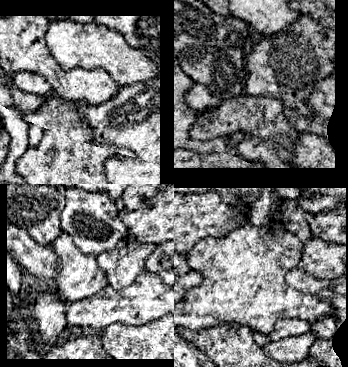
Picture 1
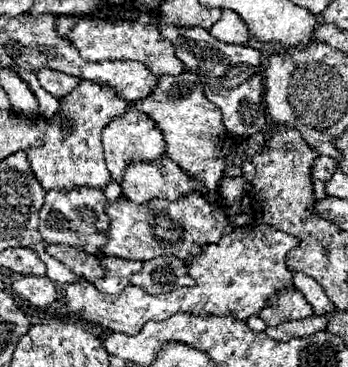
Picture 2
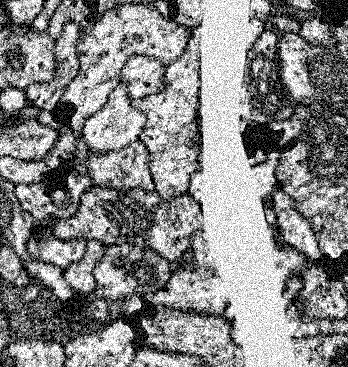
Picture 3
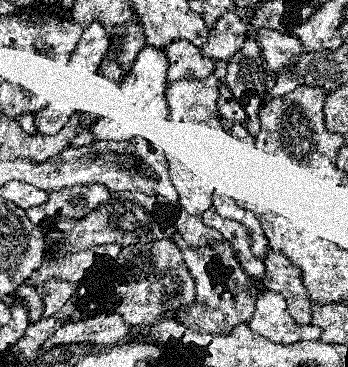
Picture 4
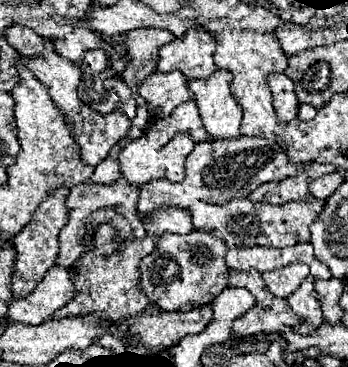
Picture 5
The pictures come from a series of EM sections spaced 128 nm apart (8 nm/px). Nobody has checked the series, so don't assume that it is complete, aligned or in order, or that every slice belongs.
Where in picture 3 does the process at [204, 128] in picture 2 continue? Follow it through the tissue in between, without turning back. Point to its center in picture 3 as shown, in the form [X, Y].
[174, 142]

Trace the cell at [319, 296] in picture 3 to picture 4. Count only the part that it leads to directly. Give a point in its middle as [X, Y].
[283, 276]

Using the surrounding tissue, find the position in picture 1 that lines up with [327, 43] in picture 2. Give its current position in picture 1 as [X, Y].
[298, 8]

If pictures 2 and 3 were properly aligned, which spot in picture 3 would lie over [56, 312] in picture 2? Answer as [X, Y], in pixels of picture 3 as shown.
[26, 326]

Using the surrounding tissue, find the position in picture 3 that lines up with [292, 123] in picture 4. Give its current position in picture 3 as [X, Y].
[321, 141]

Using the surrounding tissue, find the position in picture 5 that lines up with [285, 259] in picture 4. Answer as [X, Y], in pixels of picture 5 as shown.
[40, 227]

